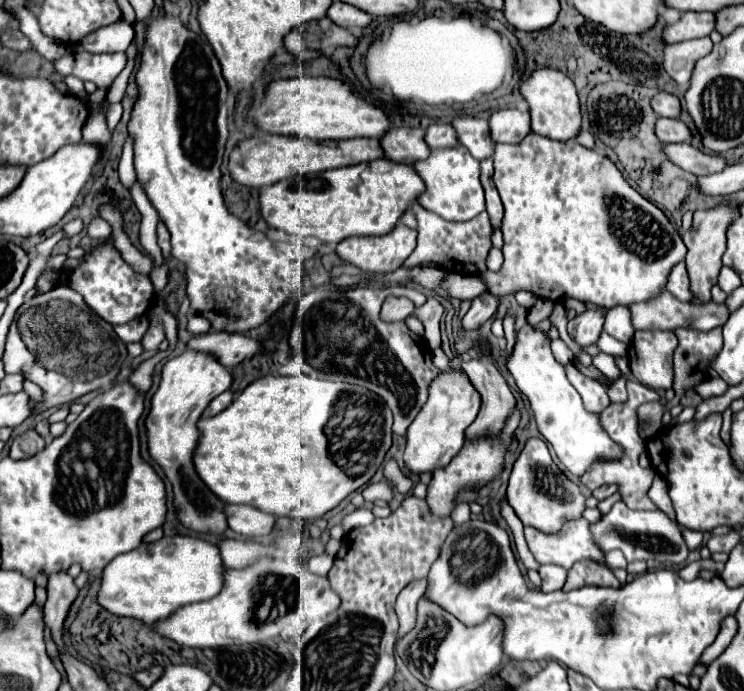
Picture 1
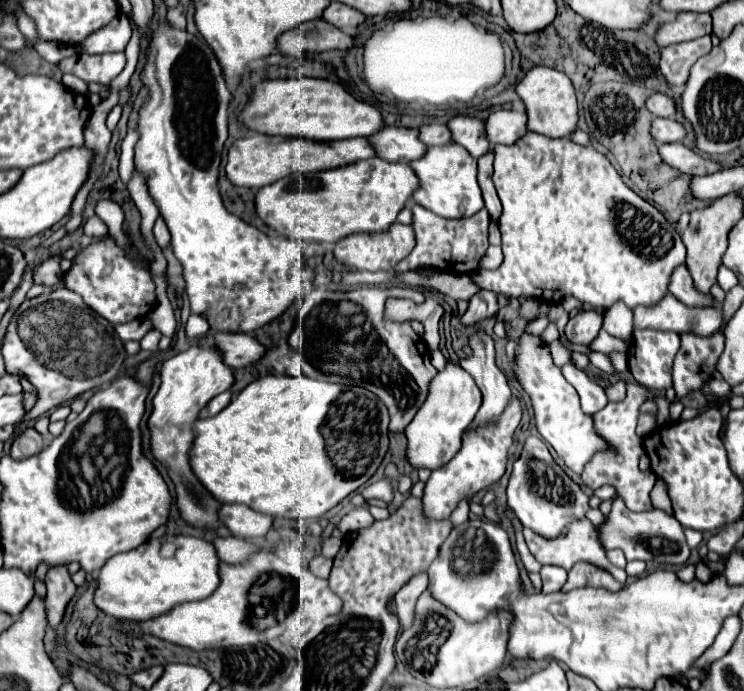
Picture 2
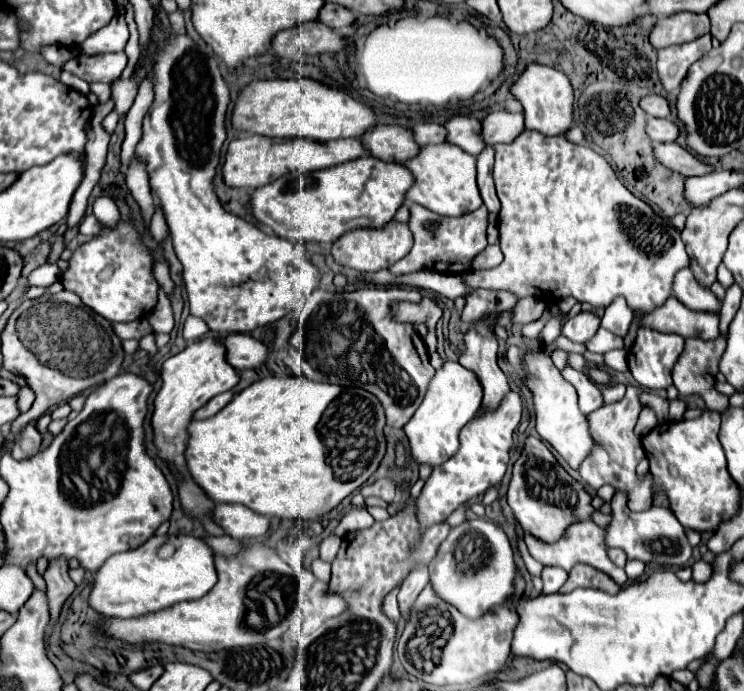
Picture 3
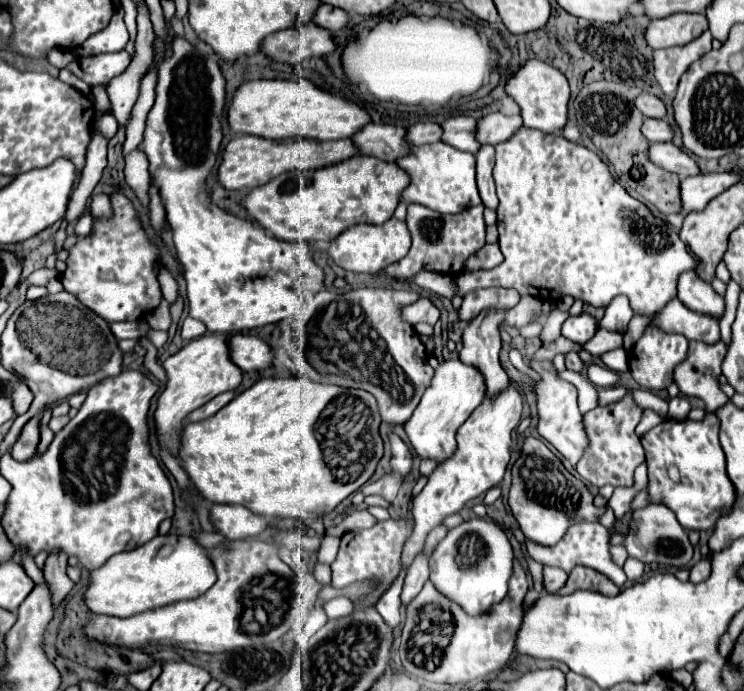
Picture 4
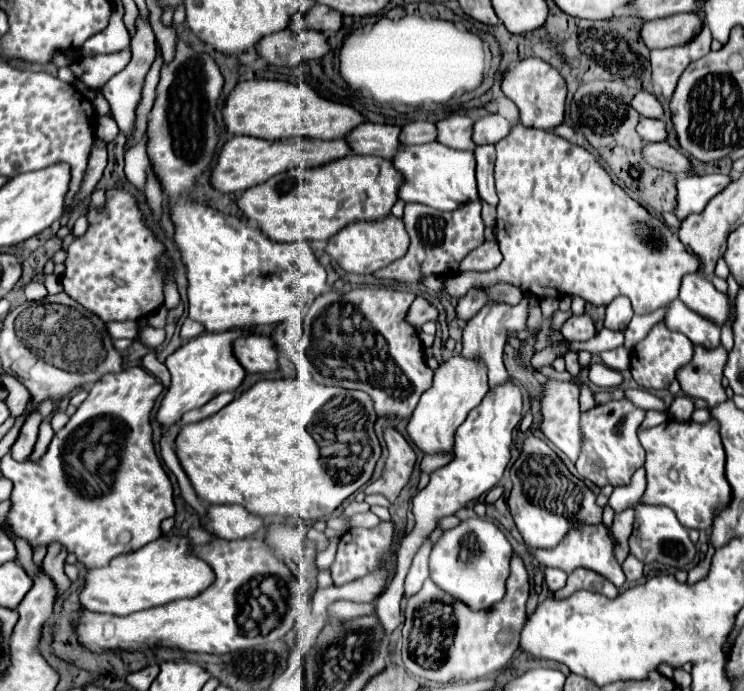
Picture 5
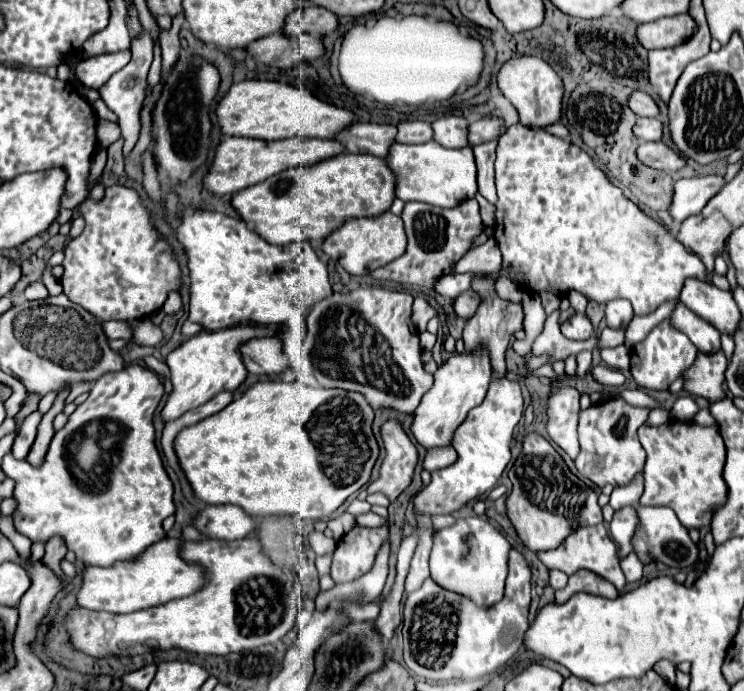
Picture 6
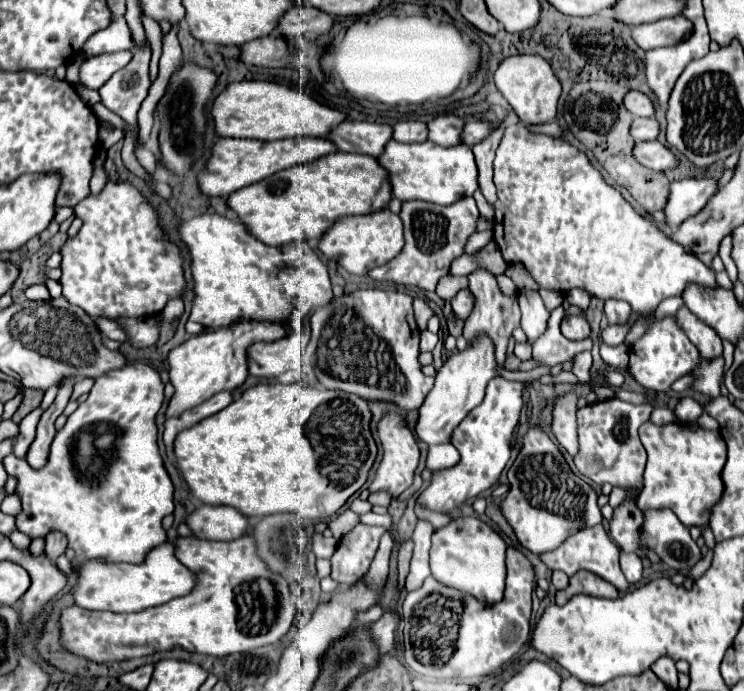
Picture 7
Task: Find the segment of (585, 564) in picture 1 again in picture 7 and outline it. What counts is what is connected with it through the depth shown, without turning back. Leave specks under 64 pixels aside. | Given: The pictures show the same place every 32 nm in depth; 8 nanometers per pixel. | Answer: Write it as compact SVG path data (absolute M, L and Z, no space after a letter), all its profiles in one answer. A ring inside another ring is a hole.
M588 570L576 572L570 578L568 588L556 592L556 604L562 606L576 594L592 594L592 596L598 596L598 598L618 598L620 596L618 590L610 582L606 582L604 578L600 578L600 576L596 576Z

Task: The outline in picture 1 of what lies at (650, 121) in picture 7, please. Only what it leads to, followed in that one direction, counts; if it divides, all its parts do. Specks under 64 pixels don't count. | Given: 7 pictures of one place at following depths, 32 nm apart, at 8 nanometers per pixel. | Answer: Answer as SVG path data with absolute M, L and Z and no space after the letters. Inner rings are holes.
M660 118L656 122L656 136L664 142L690 142L694 138L692 130L682 122L682 120L672 120L672 118Z

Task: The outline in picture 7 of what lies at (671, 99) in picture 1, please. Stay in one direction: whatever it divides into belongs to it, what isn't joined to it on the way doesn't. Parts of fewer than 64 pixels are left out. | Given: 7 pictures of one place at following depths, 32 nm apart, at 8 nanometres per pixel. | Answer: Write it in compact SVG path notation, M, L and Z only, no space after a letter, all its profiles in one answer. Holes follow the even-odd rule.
M628 92L628 96L624 98L624 106L634 114L634 116L654 116L656 114L656 108L652 104L652 100L642 94L642 92Z

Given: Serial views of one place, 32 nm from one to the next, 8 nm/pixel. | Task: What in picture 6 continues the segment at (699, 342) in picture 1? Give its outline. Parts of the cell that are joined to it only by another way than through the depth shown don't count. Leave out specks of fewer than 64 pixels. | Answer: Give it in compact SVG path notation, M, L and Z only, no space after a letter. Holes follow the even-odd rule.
M698 350L698 356L694 360L694 364L682 372L682 380L684 380L684 390L692 396L702 396L706 398L710 404L724 400L724 370L726 370L726 356L724 350L712 352L712 354L704 354Z

